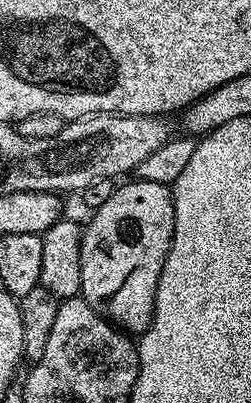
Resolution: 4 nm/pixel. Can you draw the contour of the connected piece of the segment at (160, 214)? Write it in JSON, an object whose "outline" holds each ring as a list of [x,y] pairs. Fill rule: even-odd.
{"outline":[[[136,178],[135,183],[116,186],[113,197],[105,205],[94,208],[87,227],[82,228],[81,297],[108,323],[127,333],[142,333],[153,321],[155,294],[165,257],[175,232],[175,197],[171,187]]]}

